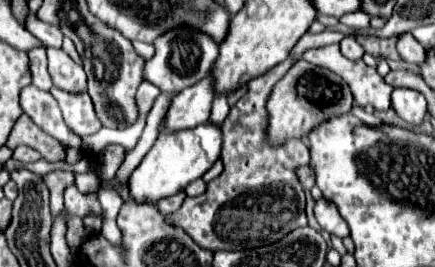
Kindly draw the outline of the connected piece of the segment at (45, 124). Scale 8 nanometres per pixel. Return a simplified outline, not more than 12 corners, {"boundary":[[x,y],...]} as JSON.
{"boundary":[[36,86],[20,106],[44,132],[70,148],[80,138],[64,124],[58,102]]}

